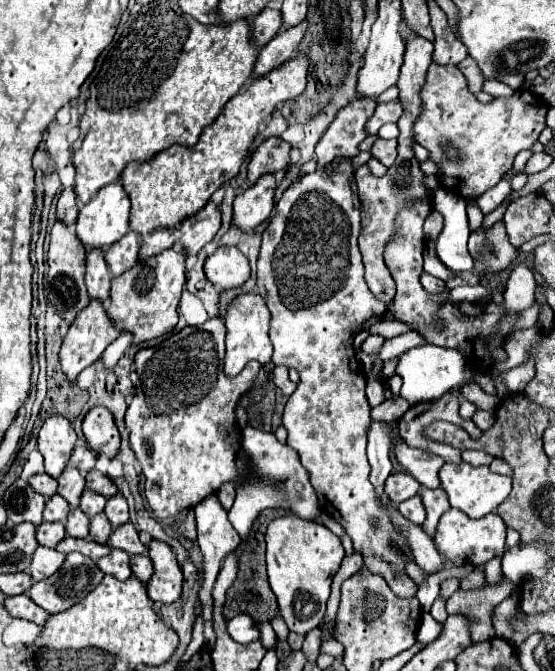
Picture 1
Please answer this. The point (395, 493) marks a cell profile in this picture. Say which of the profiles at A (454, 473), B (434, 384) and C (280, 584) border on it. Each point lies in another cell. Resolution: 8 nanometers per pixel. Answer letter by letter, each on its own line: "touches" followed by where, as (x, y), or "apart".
A: apart
B: apart
C: apart

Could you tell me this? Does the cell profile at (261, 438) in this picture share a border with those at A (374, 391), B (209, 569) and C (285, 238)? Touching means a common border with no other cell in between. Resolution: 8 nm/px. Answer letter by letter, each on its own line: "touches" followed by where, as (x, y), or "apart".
A: apart
B: touches (234, 528)
C: touches (306, 473)

